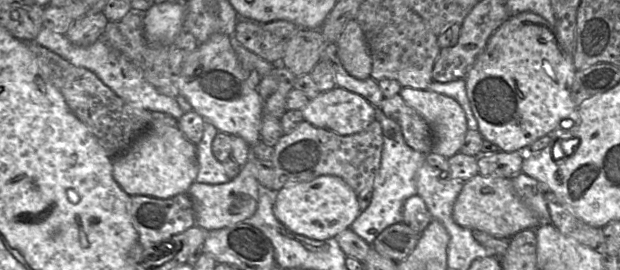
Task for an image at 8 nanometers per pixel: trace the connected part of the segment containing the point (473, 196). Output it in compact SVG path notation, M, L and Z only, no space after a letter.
M477 174L464 183L464 186L453 206L455 222L471 230L484 231L496 238L511 238L525 229L537 229L541 223L538 216L522 201L514 189L512 178L493 177Z

